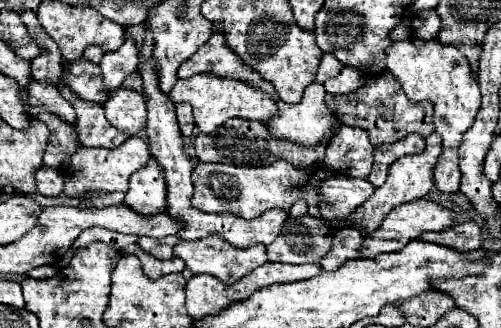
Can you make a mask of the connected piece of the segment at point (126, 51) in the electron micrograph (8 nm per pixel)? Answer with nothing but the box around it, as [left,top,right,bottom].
[100,40,138,90]

